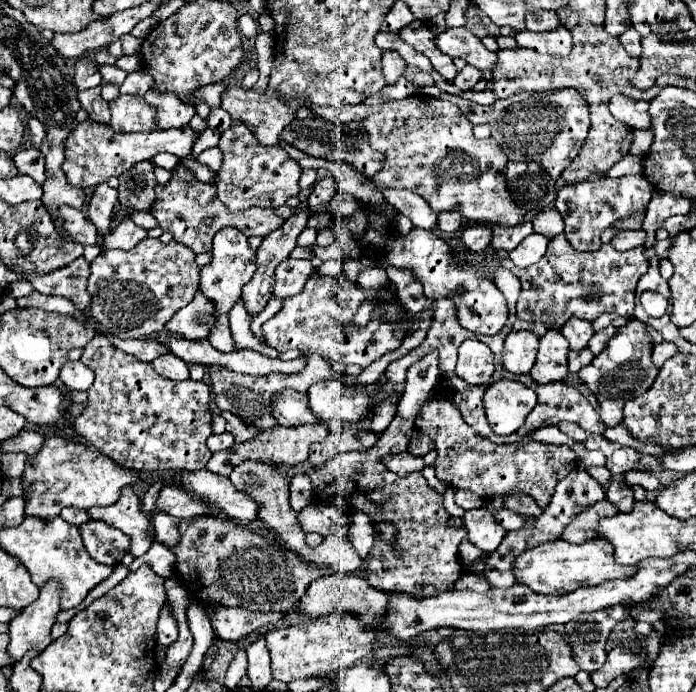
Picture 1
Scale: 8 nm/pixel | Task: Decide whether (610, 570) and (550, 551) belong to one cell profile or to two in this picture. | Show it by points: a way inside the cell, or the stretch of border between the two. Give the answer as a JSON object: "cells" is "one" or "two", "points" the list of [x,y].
{"cells":"one","points":[[597,565],[586,553]]}

